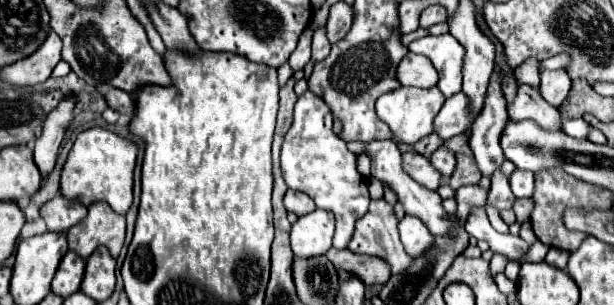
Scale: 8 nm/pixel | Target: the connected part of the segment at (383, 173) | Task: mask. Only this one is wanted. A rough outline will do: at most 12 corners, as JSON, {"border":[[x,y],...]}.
{"border":[[394,140],[364,142],[372,178],[434,236],[448,232],[440,196],[404,174]]}

